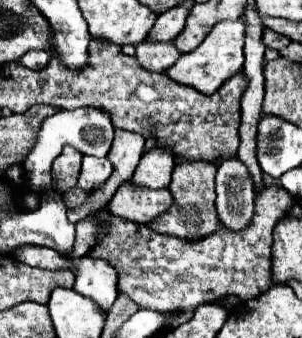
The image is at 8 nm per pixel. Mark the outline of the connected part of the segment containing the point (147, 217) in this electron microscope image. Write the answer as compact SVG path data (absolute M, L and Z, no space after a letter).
M131 179L121 183L111 199L111 213L131 219L135 223L151 223L151 219L163 215L173 203L173 195L167 187L151 189L135 185Z

